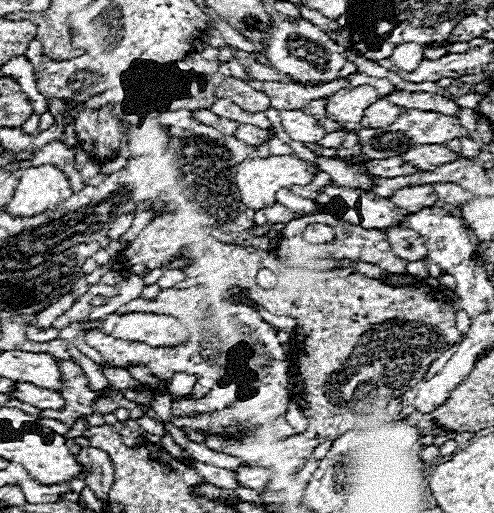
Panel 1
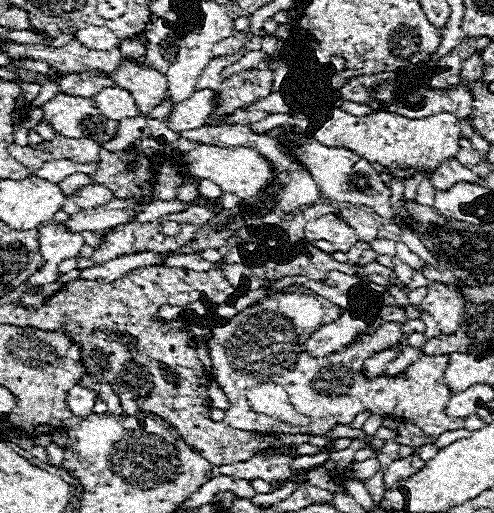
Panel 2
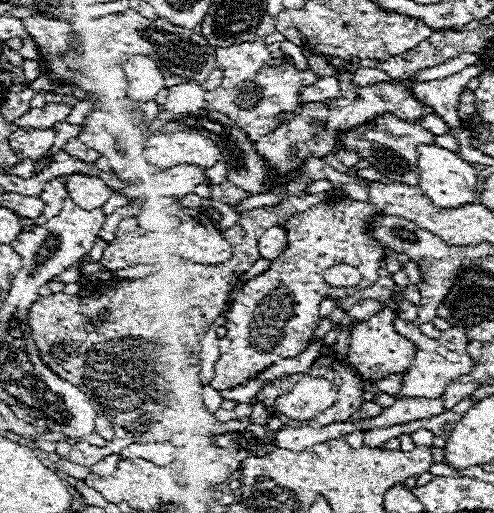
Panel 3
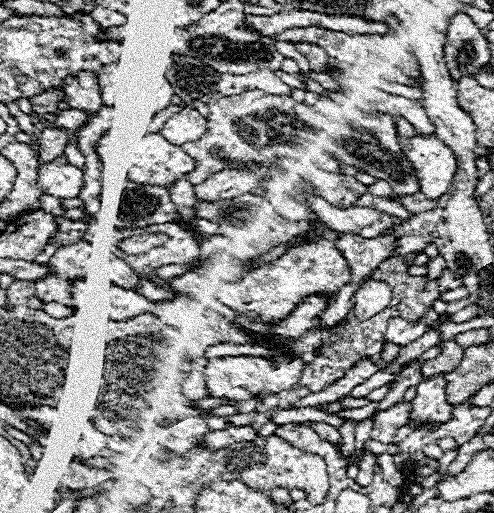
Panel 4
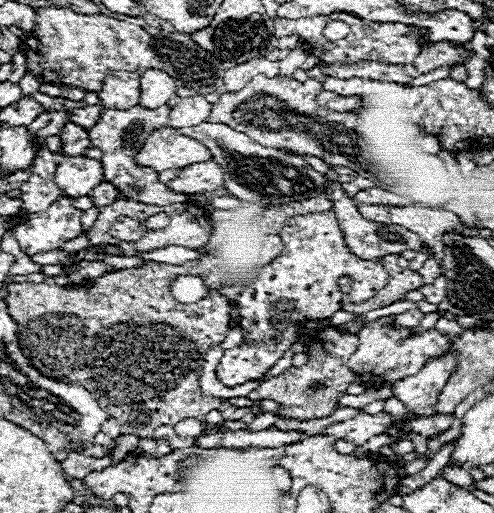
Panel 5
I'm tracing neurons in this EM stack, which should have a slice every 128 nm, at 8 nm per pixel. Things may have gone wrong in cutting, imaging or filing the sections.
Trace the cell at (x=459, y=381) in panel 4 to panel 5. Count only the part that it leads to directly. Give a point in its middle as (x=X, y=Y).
(x=483, y=355)

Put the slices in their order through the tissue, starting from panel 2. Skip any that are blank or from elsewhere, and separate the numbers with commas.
2, 1, 3, 5, 4

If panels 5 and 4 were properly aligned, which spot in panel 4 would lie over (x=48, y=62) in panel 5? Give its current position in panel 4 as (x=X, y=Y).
(x=7, y=69)

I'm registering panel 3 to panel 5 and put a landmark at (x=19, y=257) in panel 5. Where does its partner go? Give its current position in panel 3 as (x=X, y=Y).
(x=30, y=267)

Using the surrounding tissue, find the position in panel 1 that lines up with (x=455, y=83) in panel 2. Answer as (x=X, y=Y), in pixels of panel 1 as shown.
(x=48, y=65)

